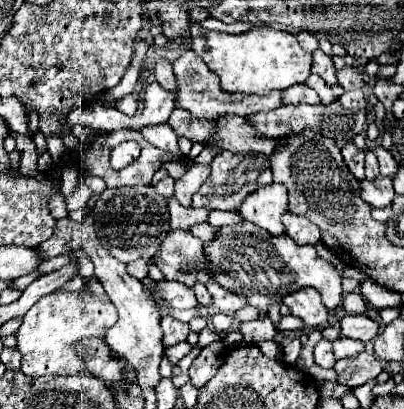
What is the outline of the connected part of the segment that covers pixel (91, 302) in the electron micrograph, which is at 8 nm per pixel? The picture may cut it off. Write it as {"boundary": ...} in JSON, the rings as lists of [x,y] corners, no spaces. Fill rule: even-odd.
{"boundary":[[[92,278],[88,280],[90,292],[52,292],[42,296],[24,316],[18,336],[18,350],[22,352],[22,372],[26,376],[72,376],[86,372],[86,362],[74,350],[74,346],[90,336],[104,336],[110,326],[116,324],[118,314],[114,304],[108,300],[102,284]]]}

